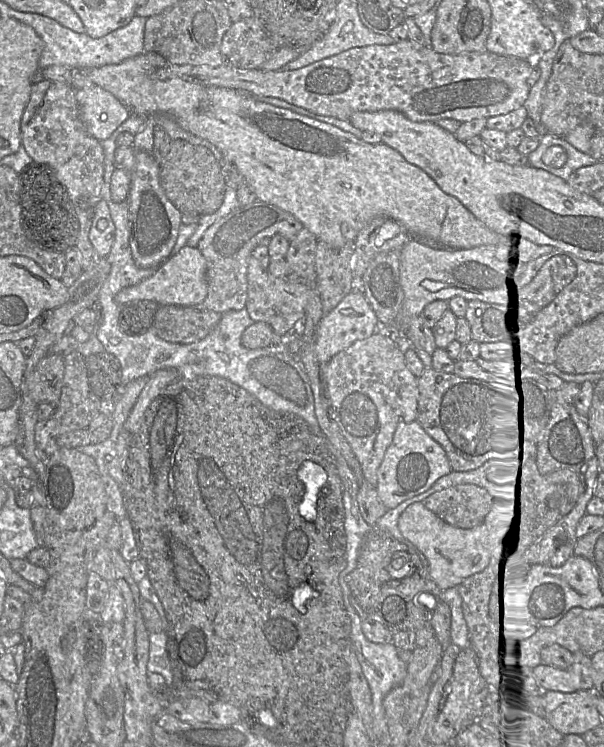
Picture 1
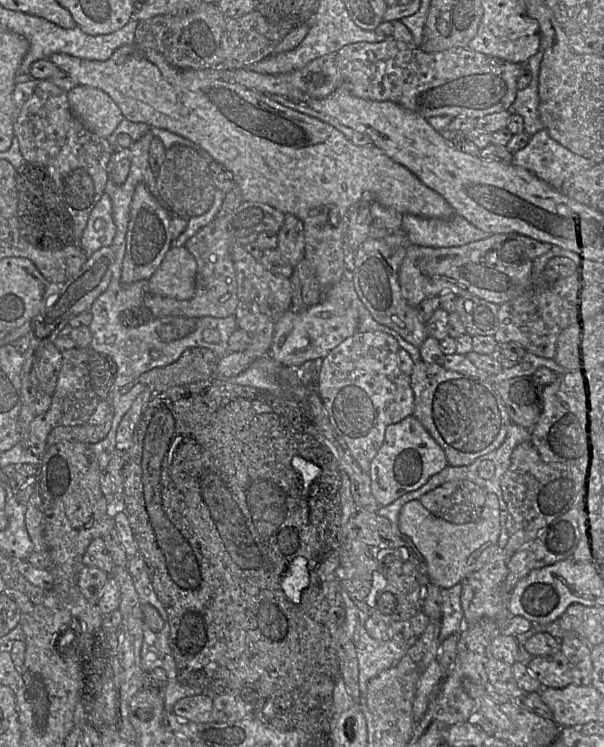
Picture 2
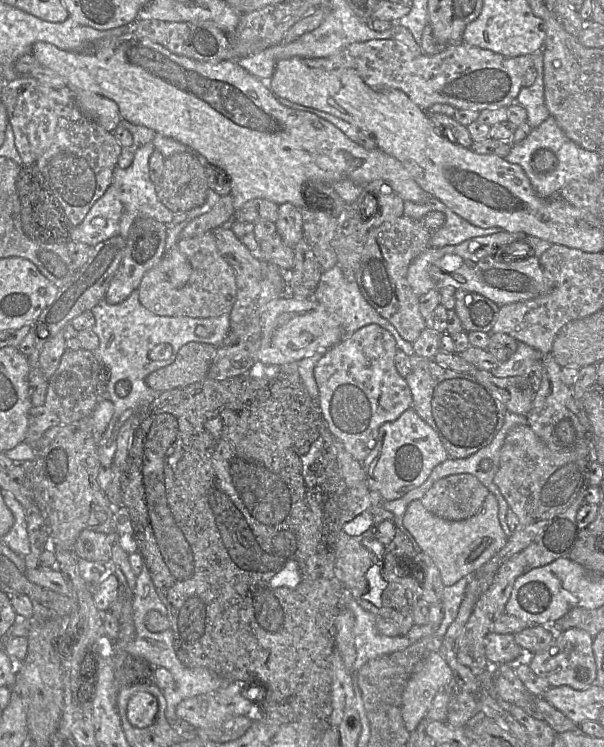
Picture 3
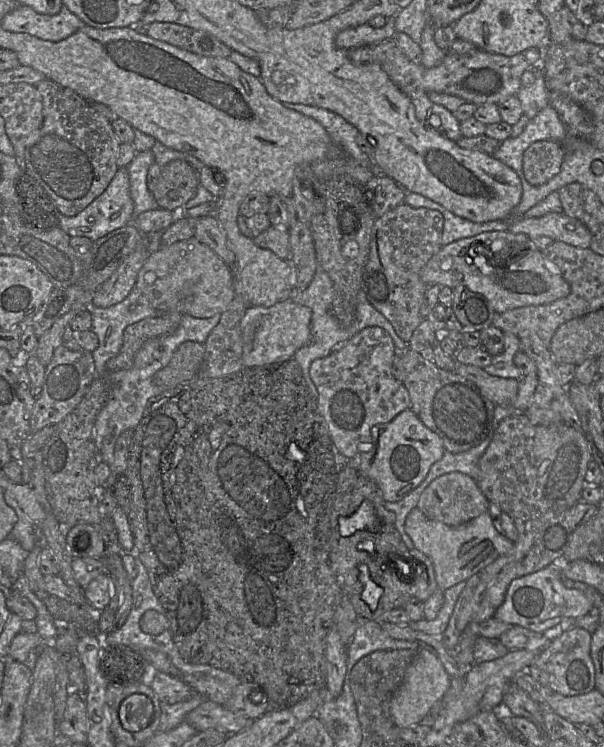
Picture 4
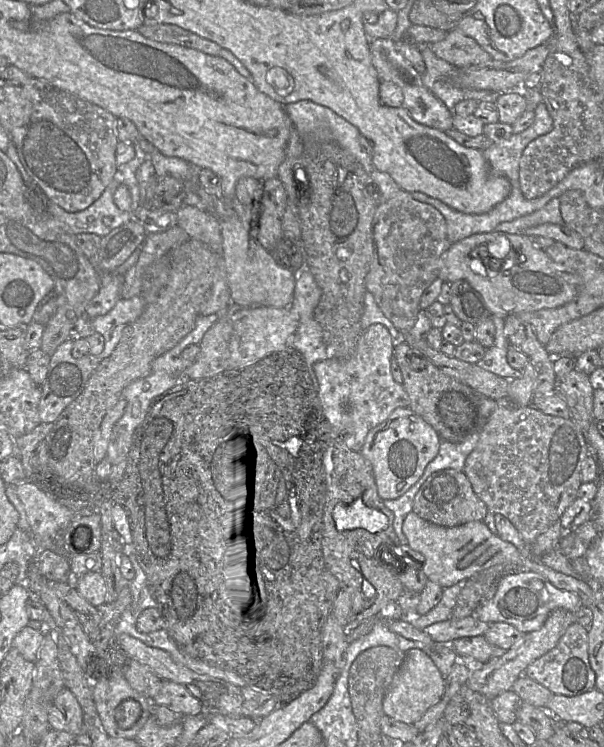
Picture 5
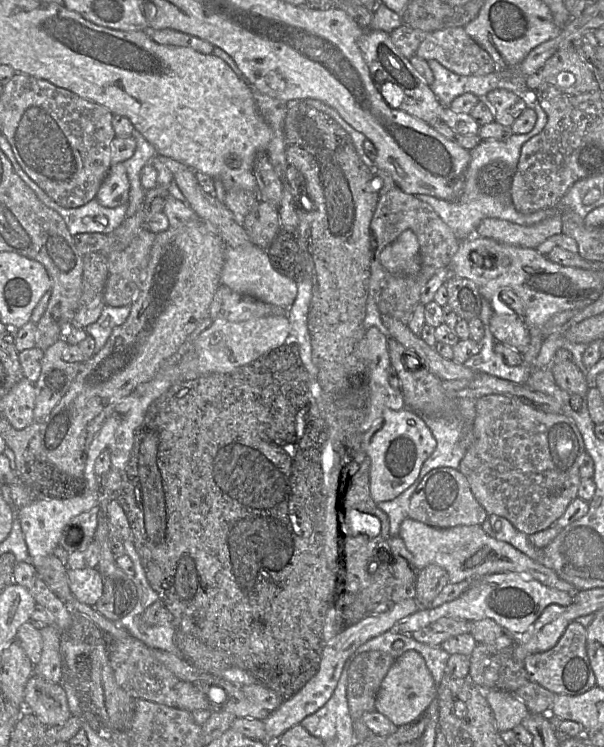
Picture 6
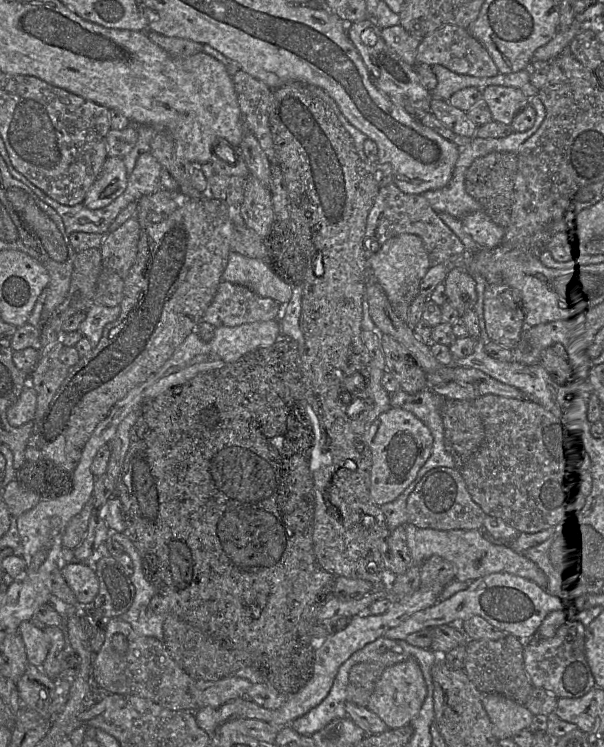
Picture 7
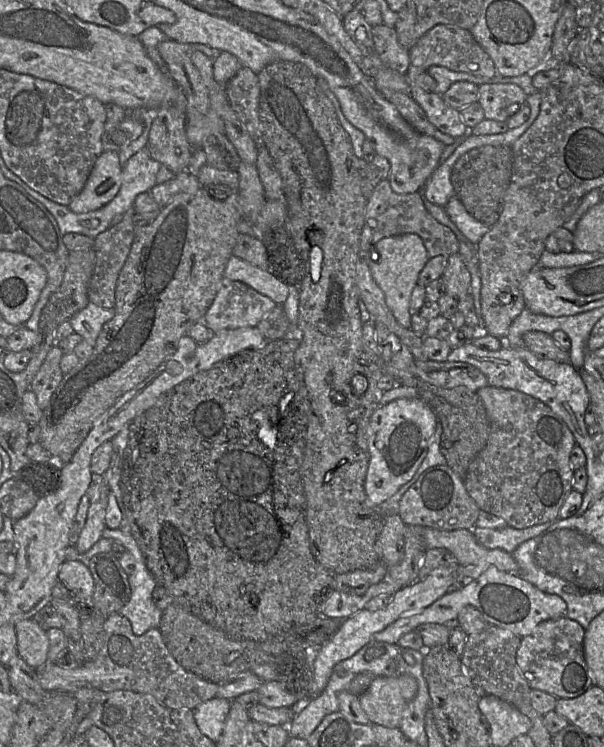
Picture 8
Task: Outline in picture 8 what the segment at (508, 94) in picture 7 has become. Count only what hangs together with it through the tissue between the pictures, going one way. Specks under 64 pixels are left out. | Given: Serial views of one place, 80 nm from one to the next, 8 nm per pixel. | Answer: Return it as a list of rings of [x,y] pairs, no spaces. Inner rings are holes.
[[[489,83],[478,86],[478,102],[488,120],[506,122],[526,103],[527,96],[516,84]]]

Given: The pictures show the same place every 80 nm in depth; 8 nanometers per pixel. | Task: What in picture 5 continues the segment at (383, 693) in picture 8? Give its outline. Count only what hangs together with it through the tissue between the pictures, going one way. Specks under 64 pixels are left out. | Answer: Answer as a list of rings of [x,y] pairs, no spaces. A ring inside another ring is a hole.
[[[410,649],[384,696],[383,712],[397,721],[413,725],[442,698],[445,689],[446,678],[430,656],[421,649]]]

